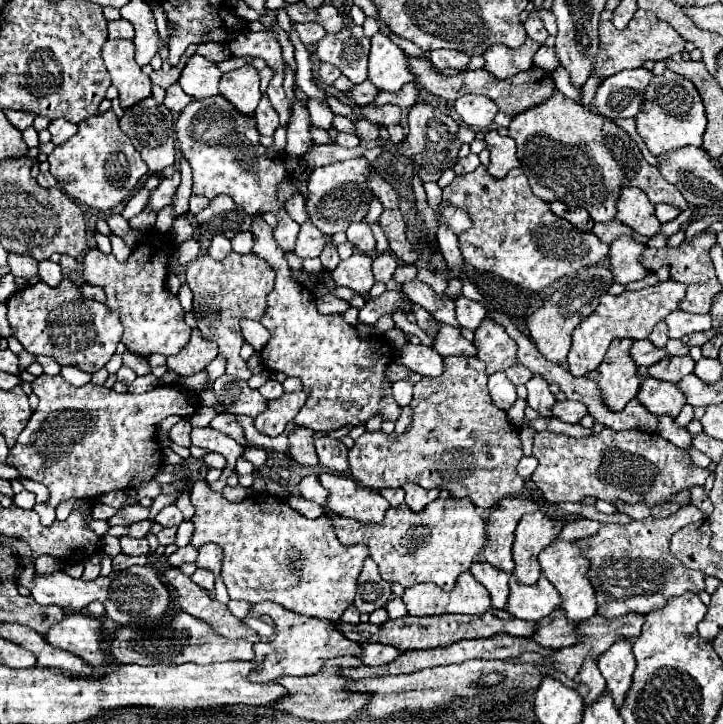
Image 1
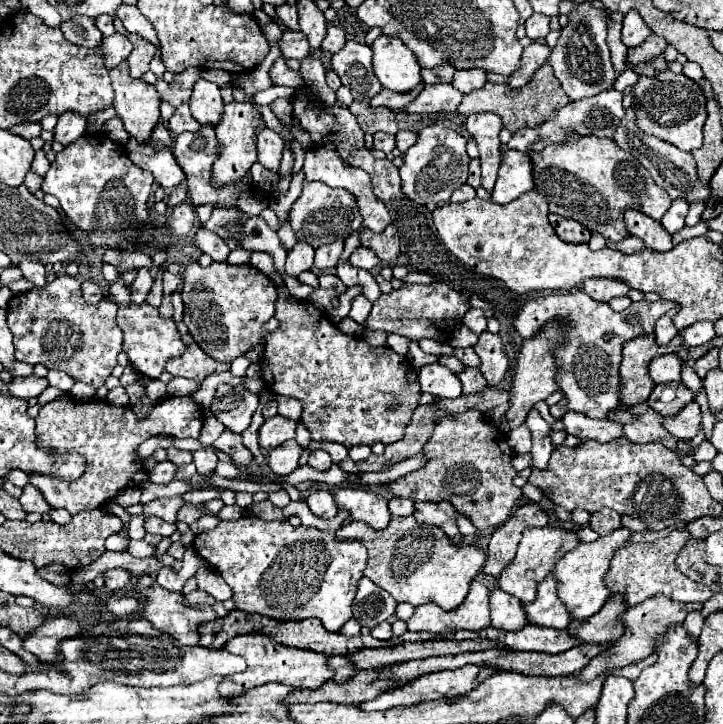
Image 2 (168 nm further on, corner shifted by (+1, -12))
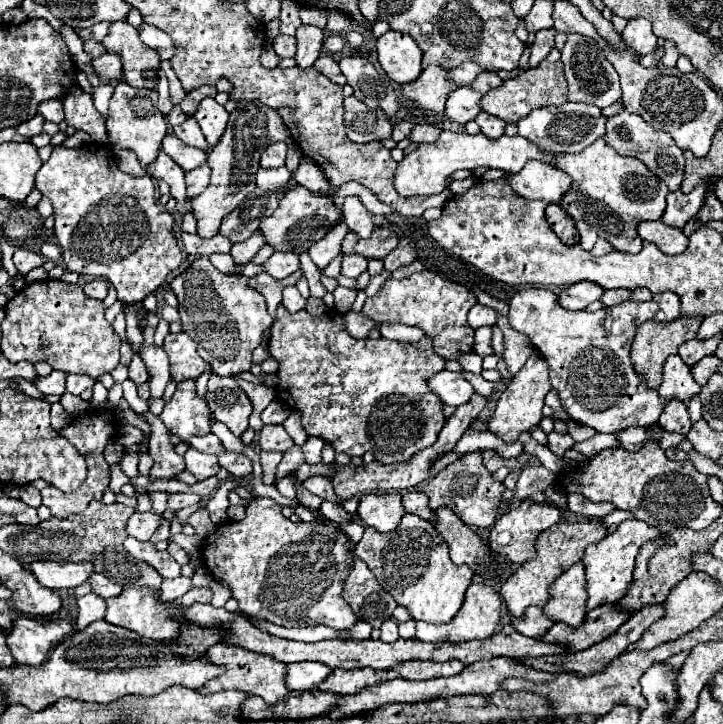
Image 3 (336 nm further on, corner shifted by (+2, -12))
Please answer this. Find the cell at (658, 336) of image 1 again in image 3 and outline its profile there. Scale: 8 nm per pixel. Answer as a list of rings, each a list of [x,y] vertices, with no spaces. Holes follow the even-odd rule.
[[[663,292],[663,294],[655,294],[653,300],[659,304],[659,310],[655,314],[655,320],[657,322],[671,322],[679,316],[679,308],[681,308],[681,302],[679,302],[679,296],[673,294],[673,292]]]

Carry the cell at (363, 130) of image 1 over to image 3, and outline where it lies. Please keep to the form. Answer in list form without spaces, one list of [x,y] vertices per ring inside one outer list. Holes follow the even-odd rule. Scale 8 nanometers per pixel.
[[[399,120],[395,126],[393,126],[393,140],[395,142],[401,142],[403,138],[409,136],[409,132],[413,130],[413,122],[405,122],[405,120]]]

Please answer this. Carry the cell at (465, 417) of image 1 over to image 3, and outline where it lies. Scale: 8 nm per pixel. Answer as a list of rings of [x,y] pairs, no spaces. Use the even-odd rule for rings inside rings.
[[[481,452],[465,454],[461,460],[455,460],[445,470],[441,470],[435,478],[431,478],[425,486],[425,494],[429,496],[429,506],[433,510],[437,508],[451,508],[465,524],[477,526],[477,528],[489,528],[497,520],[497,510],[501,504],[501,482],[493,482],[491,472],[483,466]]]

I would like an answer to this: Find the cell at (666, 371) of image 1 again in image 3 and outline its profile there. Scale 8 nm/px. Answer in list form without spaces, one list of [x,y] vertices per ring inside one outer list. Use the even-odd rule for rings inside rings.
[[[669,400],[657,424],[665,432],[677,432],[681,436],[687,436],[687,432],[691,428],[687,406],[681,400]]]

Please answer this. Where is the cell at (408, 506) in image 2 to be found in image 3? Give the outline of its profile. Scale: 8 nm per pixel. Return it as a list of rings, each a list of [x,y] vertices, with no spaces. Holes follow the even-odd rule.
[[[411,490],[403,496],[403,506],[407,512],[411,514],[417,514],[419,518],[425,518],[429,522],[435,522],[435,512],[429,508],[429,498],[423,494],[423,492],[417,492],[417,490]]]

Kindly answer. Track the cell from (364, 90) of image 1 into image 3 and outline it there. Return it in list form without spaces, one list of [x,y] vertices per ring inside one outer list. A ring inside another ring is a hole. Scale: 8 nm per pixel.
[[[441,66],[425,68],[415,82],[403,86],[403,96],[423,108],[441,114],[445,110],[445,100],[449,92],[453,92],[453,88],[459,88],[459,84],[453,84],[453,80],[449,80],[449,70],[451,68]]]

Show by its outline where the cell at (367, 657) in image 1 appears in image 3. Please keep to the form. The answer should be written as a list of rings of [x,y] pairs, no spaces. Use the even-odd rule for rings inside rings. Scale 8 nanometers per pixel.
[[[295,662],[295,664],[287,664],[287,672],[285,672],[285,684],[289,690],[315,690],[317,684],[321,684],[321,680],[325,680],[325,676],[331,672],[329,666],[325,664],[317,664],[317,662]]]

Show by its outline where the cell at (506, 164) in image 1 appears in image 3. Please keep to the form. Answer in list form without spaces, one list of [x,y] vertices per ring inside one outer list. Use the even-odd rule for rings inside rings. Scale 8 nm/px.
[[[537,160],[525,164],[525,168],[509,176],[507,182],[525,200],[545,200],[549,204],[559,204],[571,186],[571,180],[565,172]]]

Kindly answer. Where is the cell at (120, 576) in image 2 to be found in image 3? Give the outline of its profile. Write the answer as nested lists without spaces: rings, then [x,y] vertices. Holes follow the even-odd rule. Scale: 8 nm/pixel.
[[[97,572],[89,576],[89,584],[91,584],[93,592],[95,592],[97,596],[101,596],[101,598],[111,598],[111,596],[117,596],[117,594],[123,590],[119,584],[111,582],[109,578],[105,578],[103,574],[97,574]]]

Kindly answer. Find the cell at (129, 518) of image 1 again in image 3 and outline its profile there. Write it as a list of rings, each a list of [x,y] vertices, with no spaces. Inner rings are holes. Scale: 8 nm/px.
[[[171,494],[167,506],[169,506],[173,512],[179,512],[181,508],[193,506],[193,504],[197,504],[197,502],[201,502],[201,496],[197,496],[197,494]]]

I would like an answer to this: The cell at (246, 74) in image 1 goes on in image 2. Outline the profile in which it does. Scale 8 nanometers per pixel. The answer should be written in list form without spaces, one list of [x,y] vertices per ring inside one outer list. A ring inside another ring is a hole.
[[[236,100],[230,104],[224,104],[222,120],[216,126],[216,136],[222,144],[222,152],[214,164],[214,172],[212,172],[214,184],[220,186],[220,184],[236,182],[250,170],[250,166],[256,162],[256,134],[262,126],[264,126],[264,122],[252,104],[236,102]]]

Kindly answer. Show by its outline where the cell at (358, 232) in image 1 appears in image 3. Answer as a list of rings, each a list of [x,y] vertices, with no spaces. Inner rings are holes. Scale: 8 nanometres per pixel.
[[[349,254],[343,256],[343,268],[341,274],[349,276],[349,278],[357,278],[361,272],[367,270],[367,258],[365,256],[357,256],[357,254]]]

